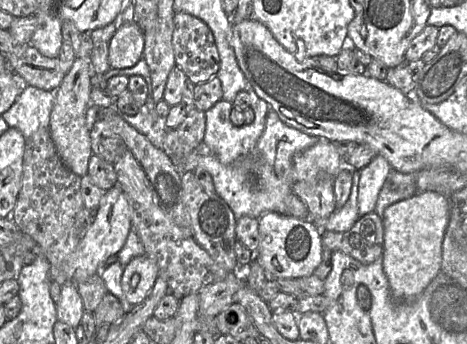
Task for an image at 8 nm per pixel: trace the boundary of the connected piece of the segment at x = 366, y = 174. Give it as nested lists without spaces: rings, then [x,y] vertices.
[[[380,154],[360,170],[357,196],[359,216],[375,212],[379,193],[391,171],[390,163]]]

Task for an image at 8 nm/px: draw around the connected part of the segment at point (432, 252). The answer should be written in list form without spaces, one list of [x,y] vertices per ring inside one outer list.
[[[441,192],[416,193],[383,211],[384,249],[381,258],[394,301],[414,300],[441,271],[442,242],[449,216],[449,198]]]

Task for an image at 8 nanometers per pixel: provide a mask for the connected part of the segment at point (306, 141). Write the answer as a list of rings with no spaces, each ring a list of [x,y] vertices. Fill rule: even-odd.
[[[269,110],[264,131],[262,132],[260,138],[258,139],[254,149],[250,153],[248,153],[246,156],[242,157],[241,159],[239,159],[233,163],[223,164],[222,162],[220,162],[220,160],[216,156],[214,156],[212,154],[198,153],[197,151],[193,151],[185,158],[183,166],[181,166],[180,168],[177,168],[177,169],[179,170],[180,173],[184,173],[187,171],[193,171],[195,168],[203,168],[204,170],[206,170],[212,177],[214,188],[215,188],[215,193],[218,194],[228,204],[228,206],[231,208],[232,212],[235,214],[235,216],[237,218],[240,218],[242,216],[260,217],[265,212],[270,212],[270,211],[278,212],[281,214],[288,214],[288,206],[286,205],[286,199],[290,195],[294,194],[292,191],[292,186],[296,182],[294,179],[293,158],[296,154],[298,154],[298,153],[304,151],[305,149],[315,145],[321,139],[326,139],[326,138],[320,138],[318,136],[309,135],[309,134],[306,134],[306,133],[304,133],[304,132],[302,132],[296,128],[293,128],[293,127],[289,126],[288,124],[284,123],[279,118],[279,116],[277,115],[277,113],[274,110]]]

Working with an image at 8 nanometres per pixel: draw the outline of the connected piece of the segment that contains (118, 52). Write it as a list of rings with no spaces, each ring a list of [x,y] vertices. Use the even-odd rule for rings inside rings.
[[[124,23],[112,37],[108,60],[112,69],[129,68],[143,58],[144,35],[134,23]]]

